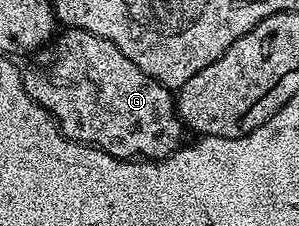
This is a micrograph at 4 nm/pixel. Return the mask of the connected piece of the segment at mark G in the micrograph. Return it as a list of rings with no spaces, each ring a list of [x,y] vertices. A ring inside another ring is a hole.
[[[67,27],[65,30],[59,31],[57,35],[51,39],[50,43],[39,48],[37,52],[29,57],[30,60],[21,69],[22,81],[24,82],[24,90],[35,100],[44,111],[49,112],[55,120],[58,121],[58,127],[61,128],[64,135],[75,144],[85,144],[91,148],[99,148],[101,152],[107,152],[115,156],[117,160],[163,160],[172,155],[177,148],[183,147],[182,132],[184,133],[184,125],[176,111],[176,96],[169,88],[165,88],[160,82],[153,80],[148,74],[144,74],[144,70],[140,70],[140,66],[136,66],[136,62],[129,60],[111,40],[103,36],[97,36],[91,32],[86,32],[83,28]]]

